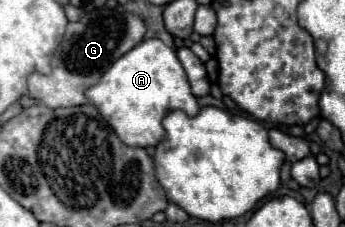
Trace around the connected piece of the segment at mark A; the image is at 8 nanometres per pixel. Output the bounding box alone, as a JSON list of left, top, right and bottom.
[85,38,199,146]

